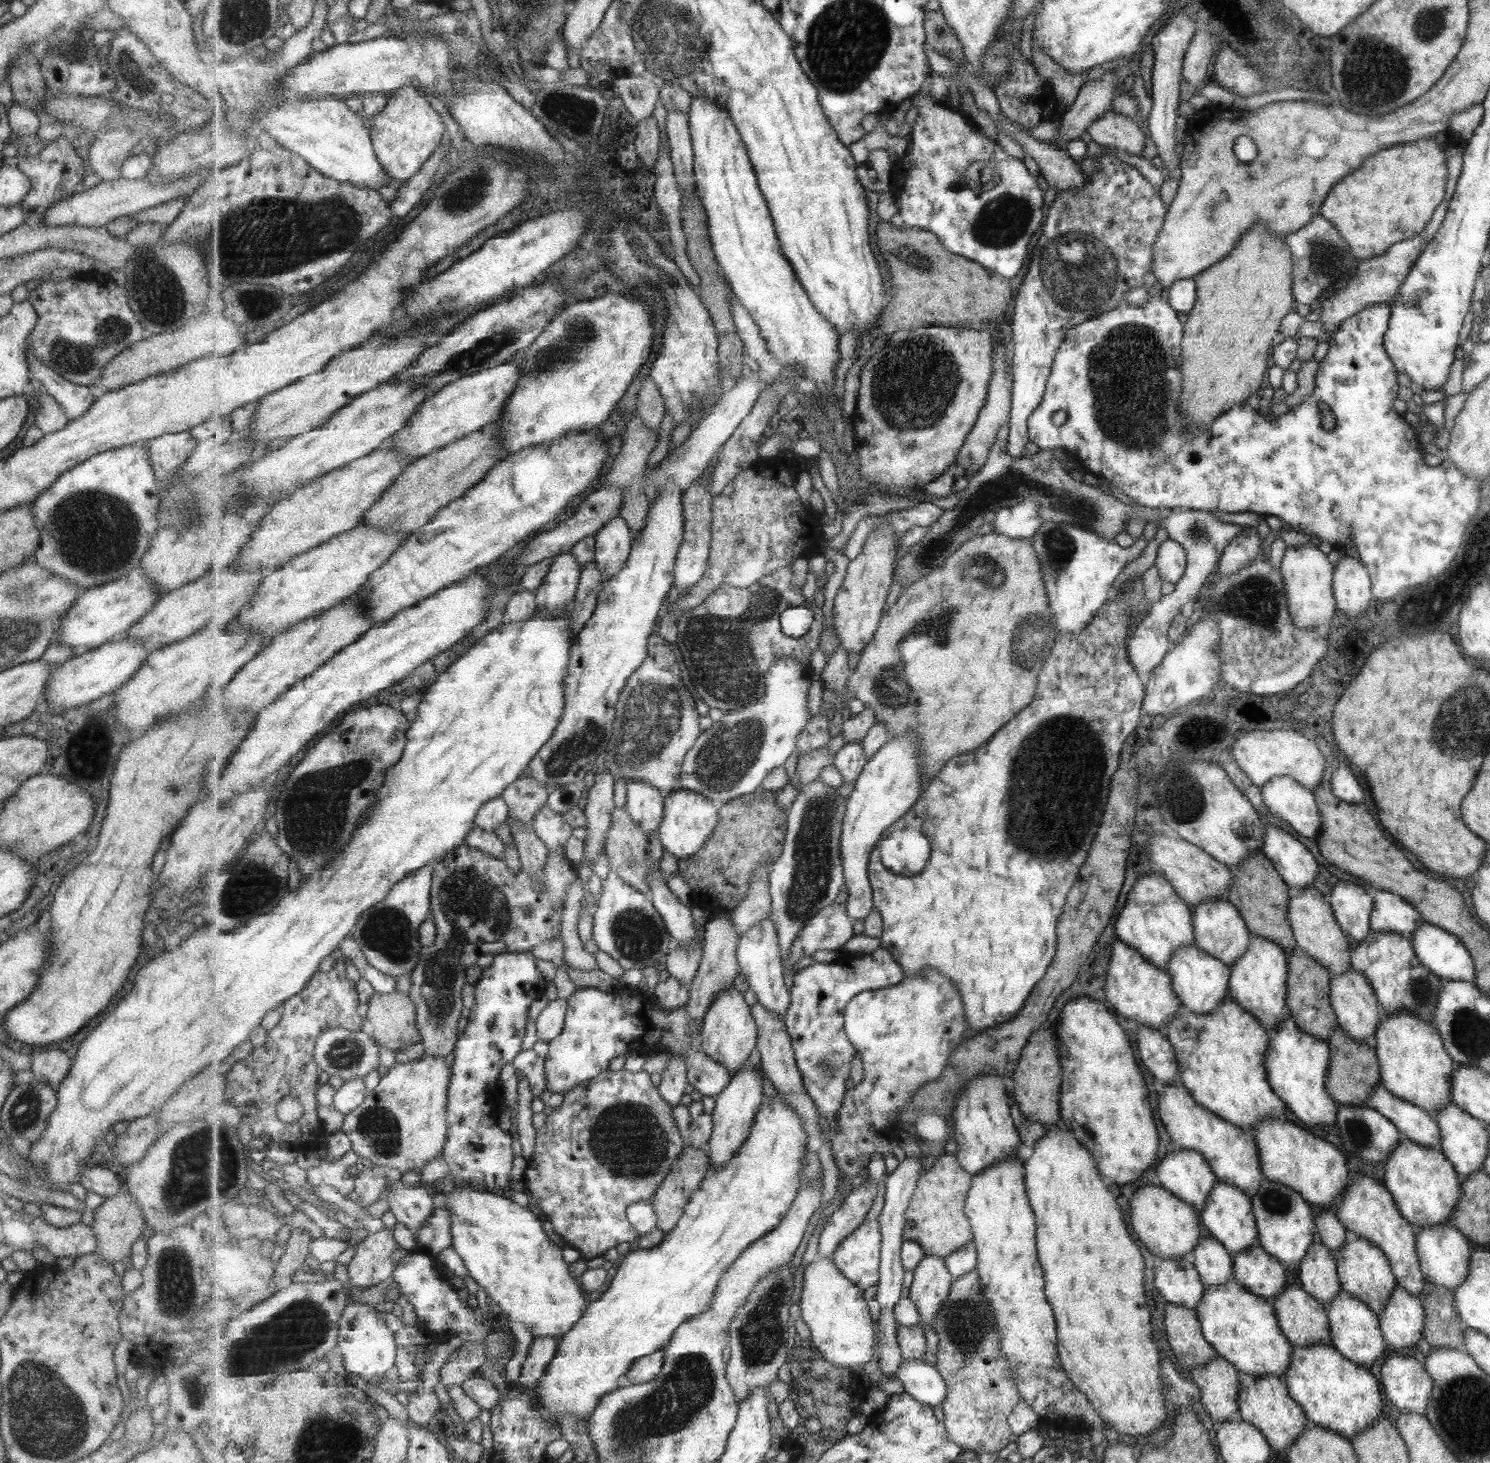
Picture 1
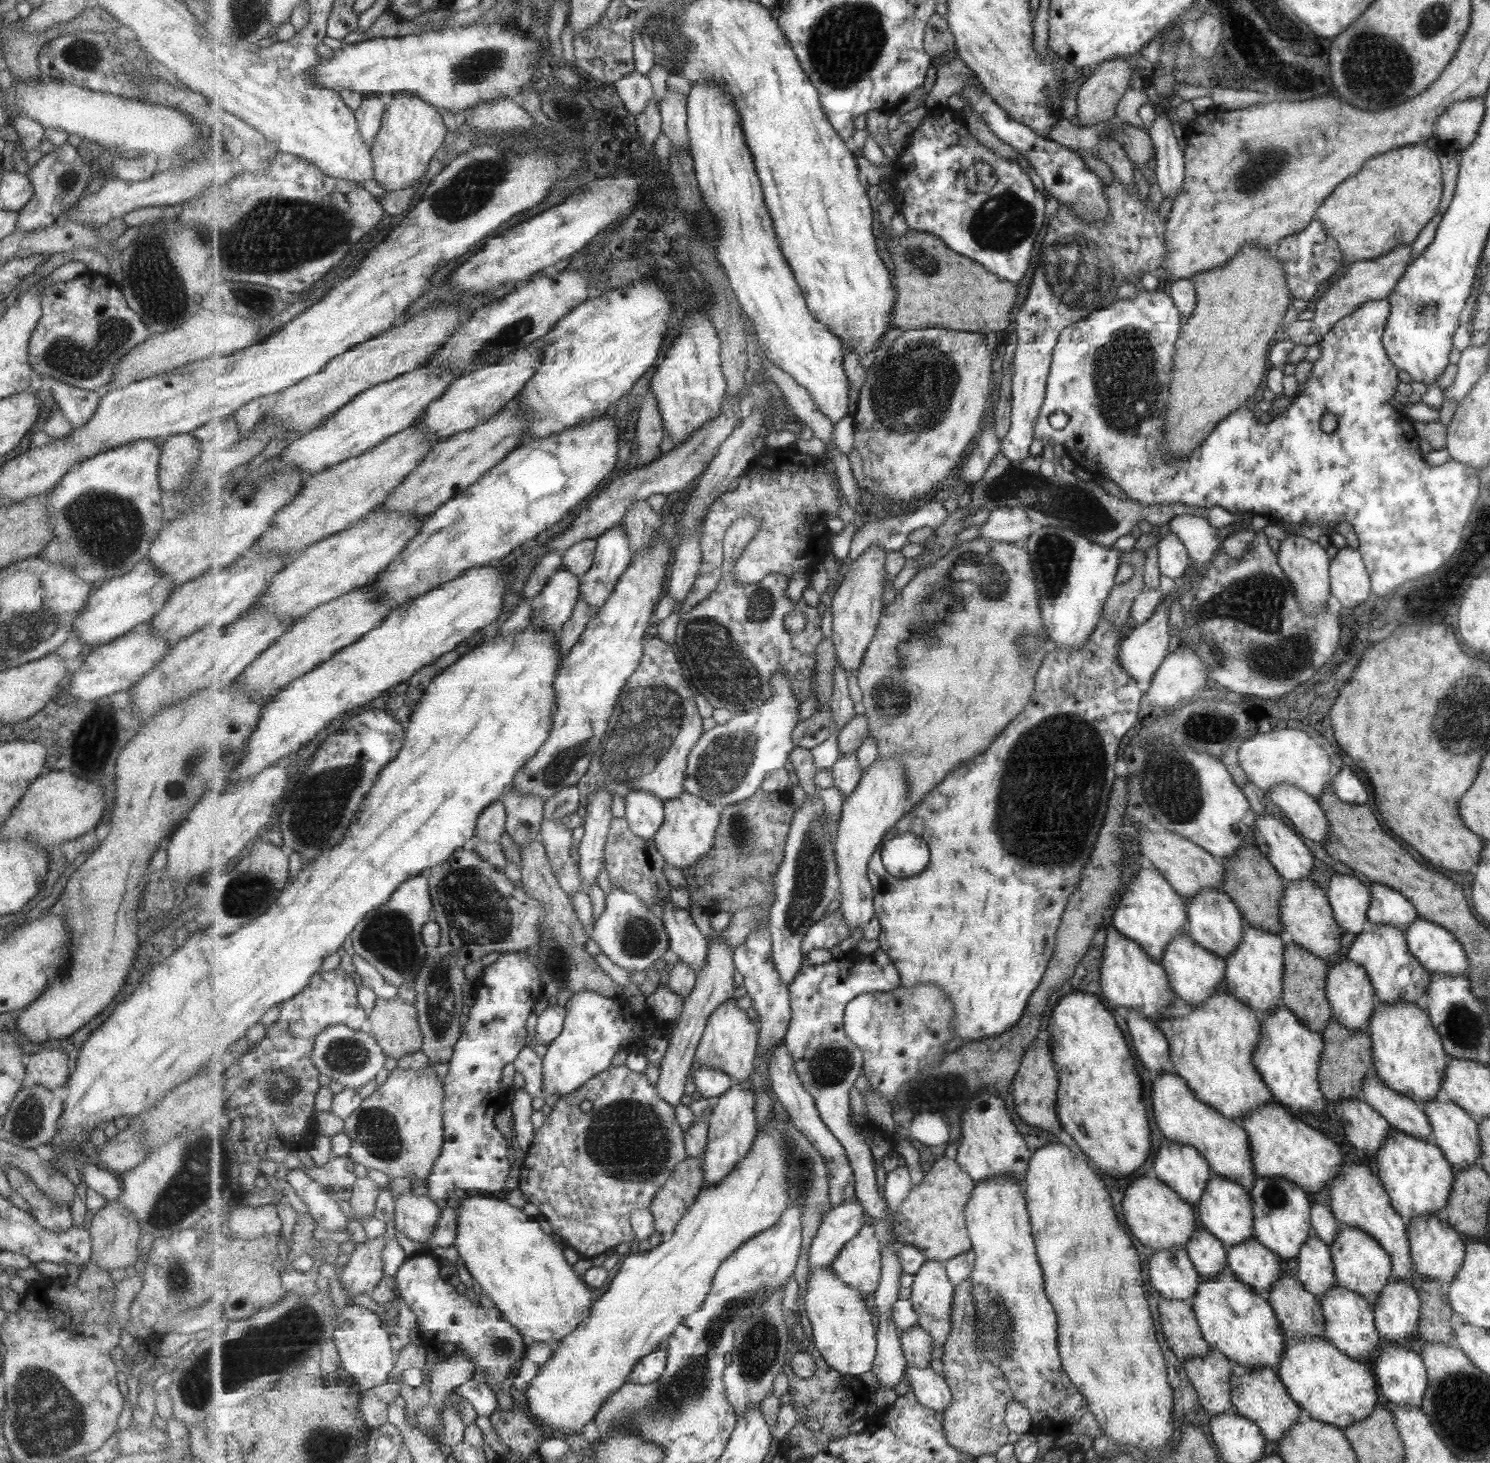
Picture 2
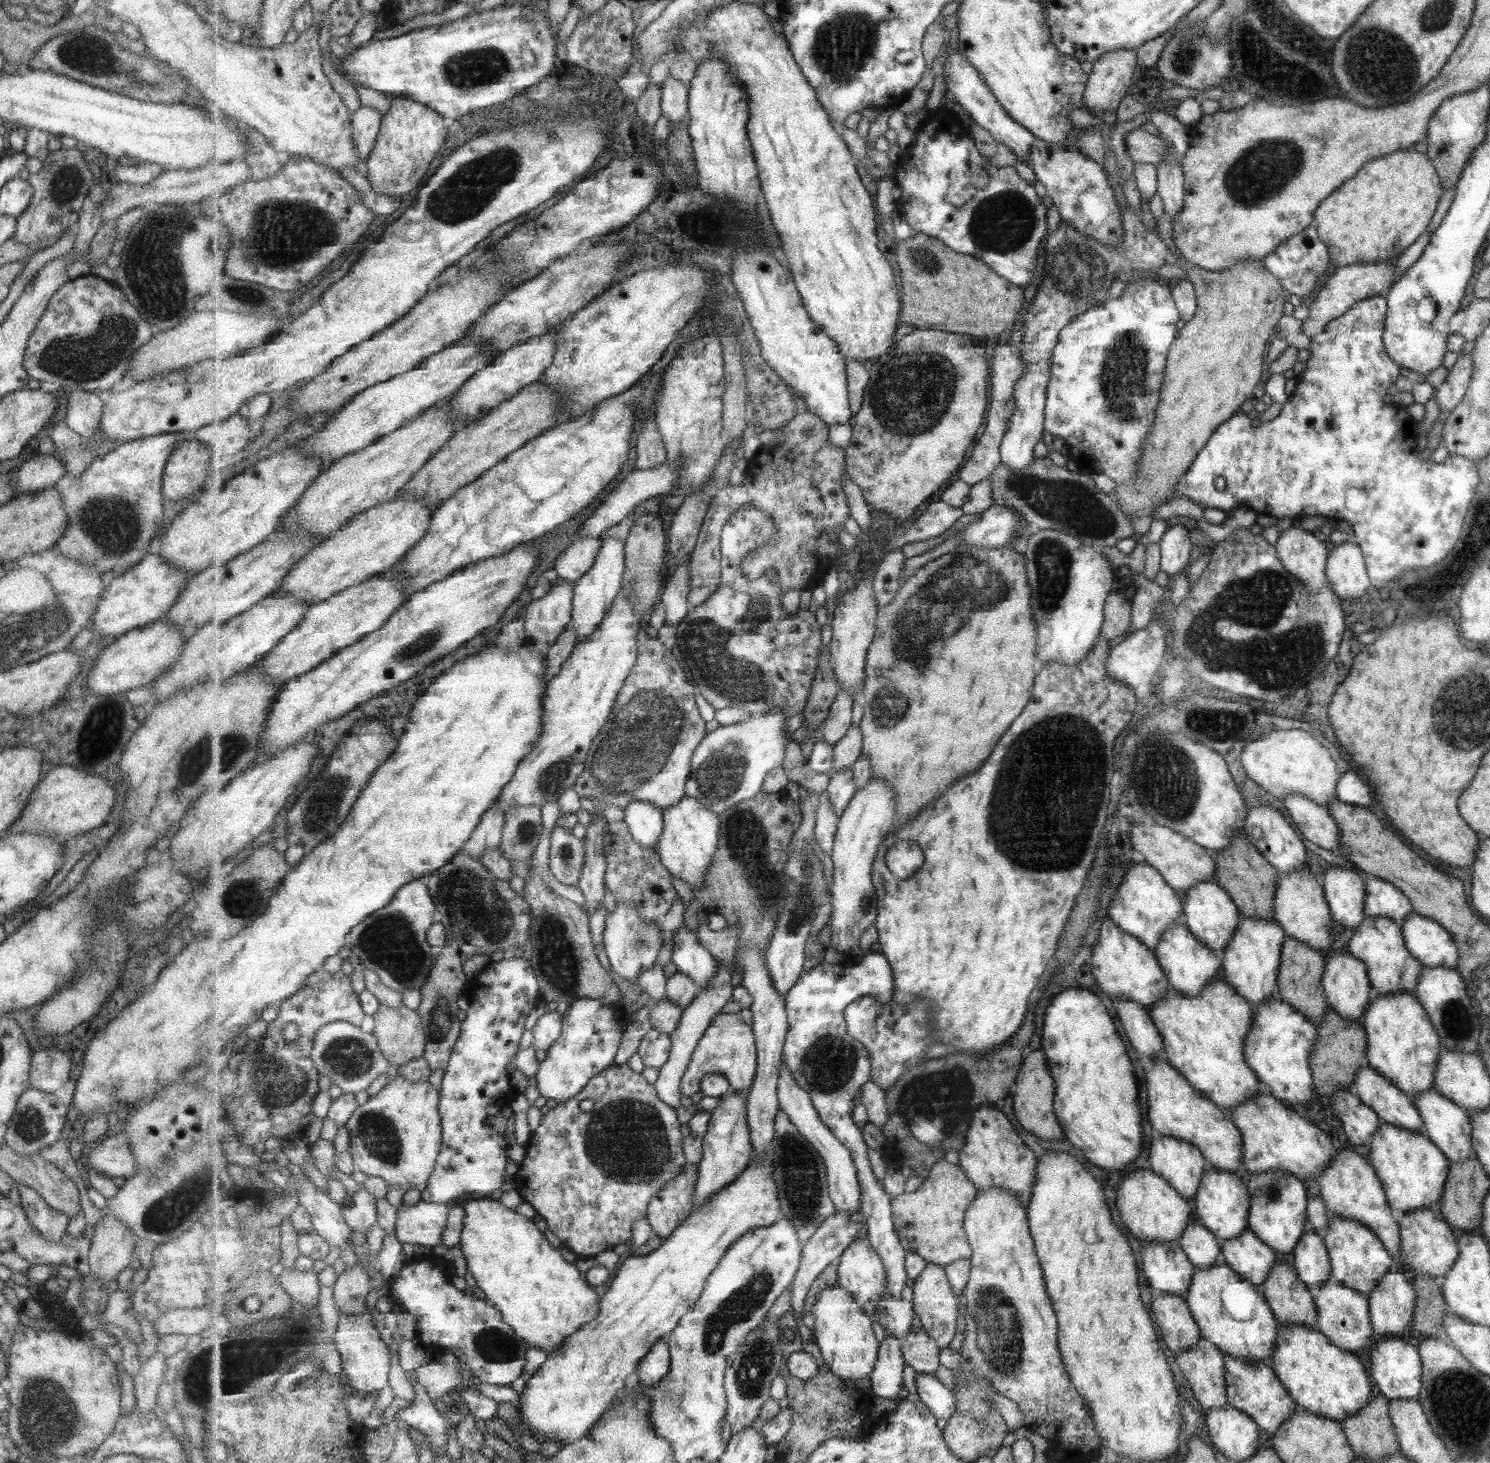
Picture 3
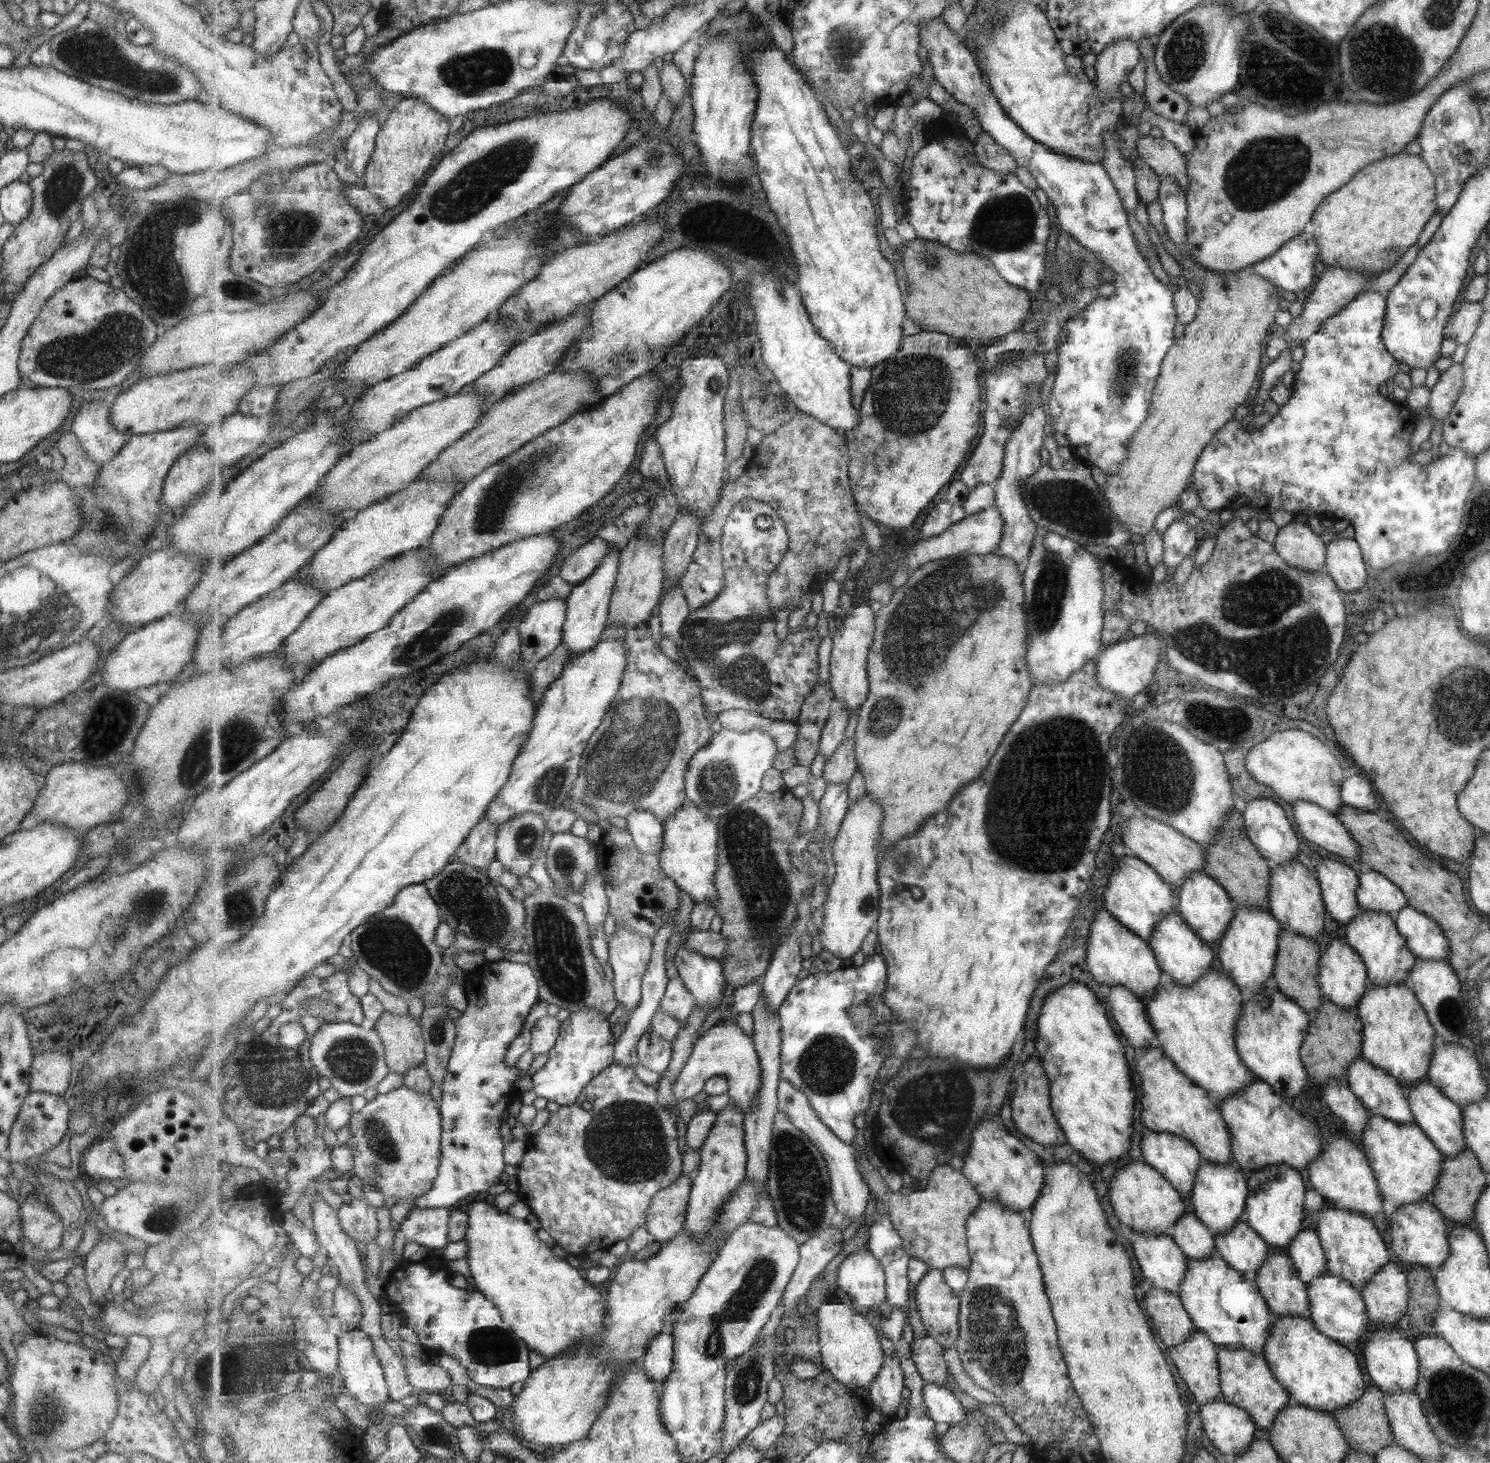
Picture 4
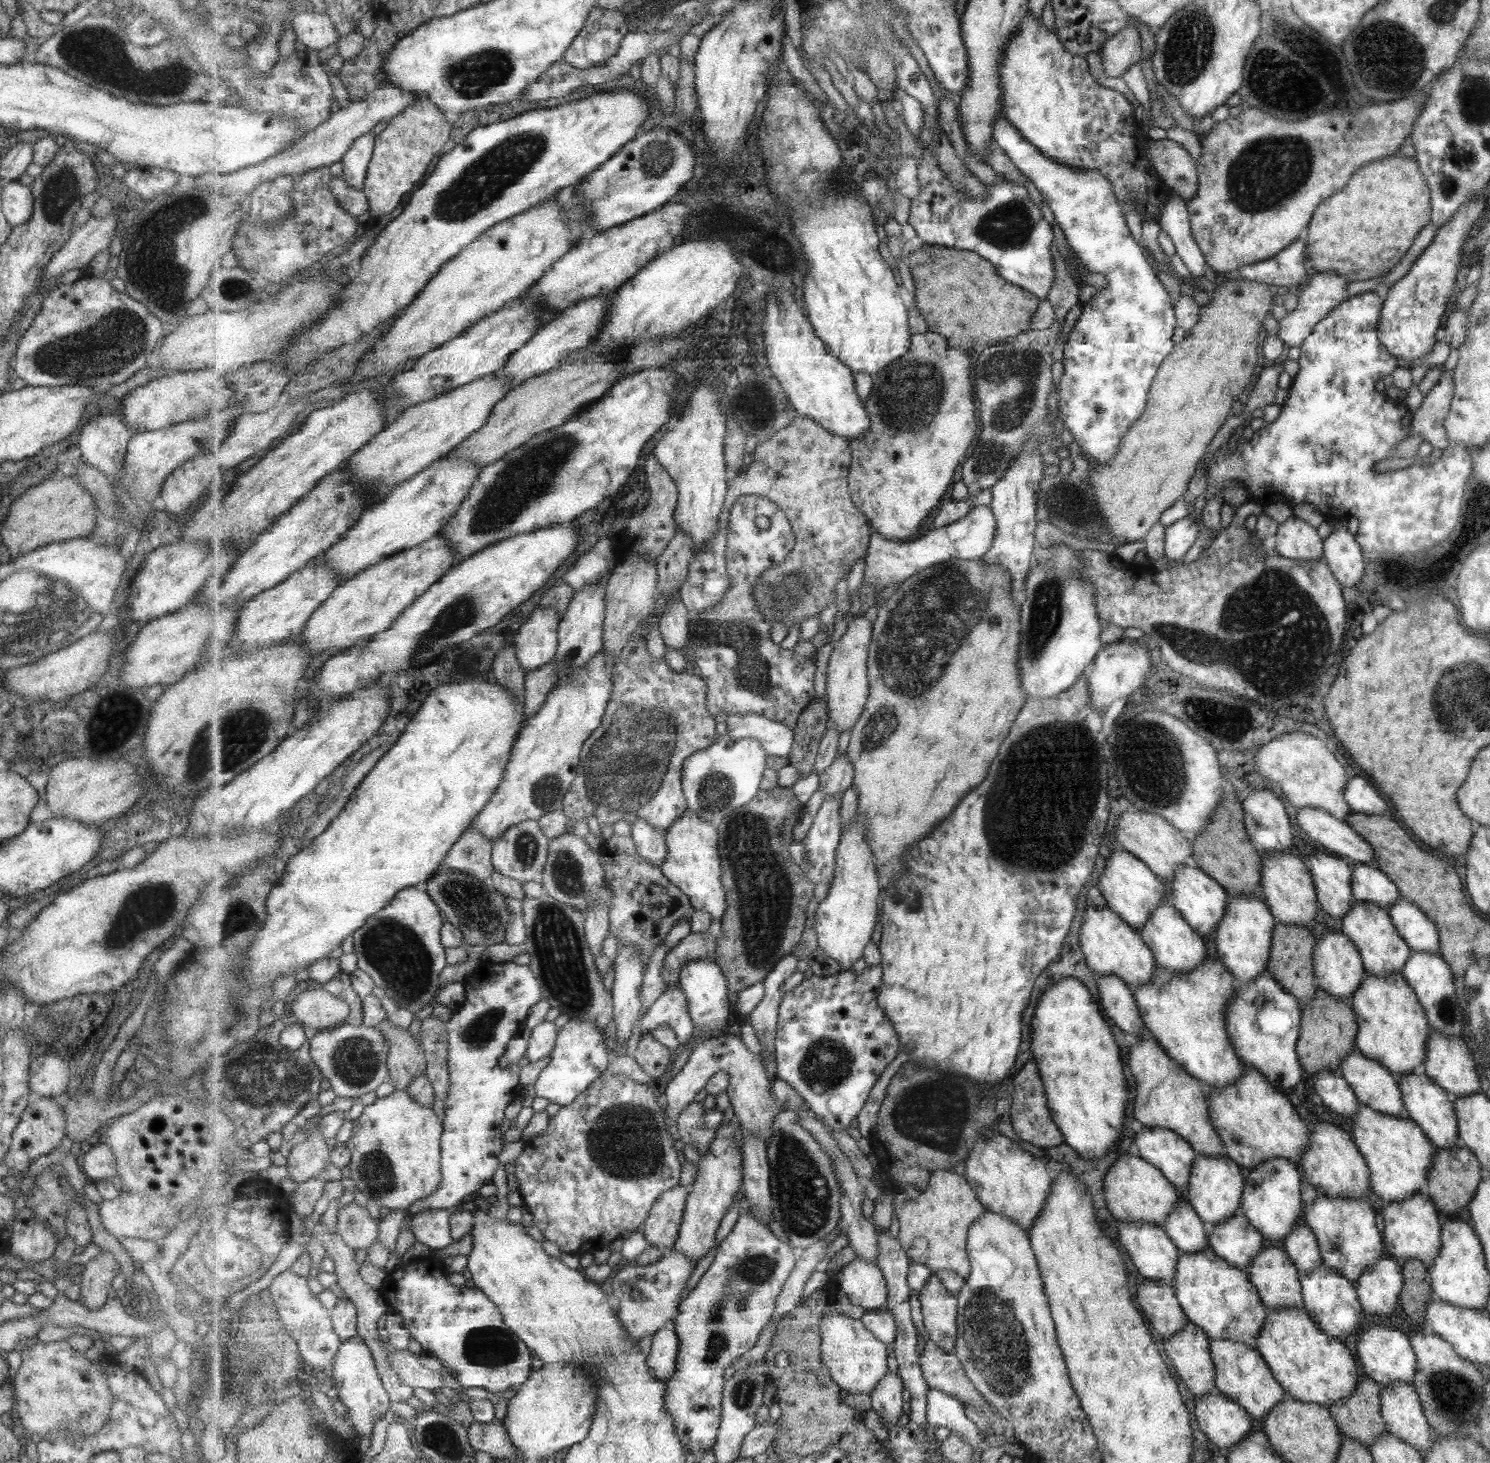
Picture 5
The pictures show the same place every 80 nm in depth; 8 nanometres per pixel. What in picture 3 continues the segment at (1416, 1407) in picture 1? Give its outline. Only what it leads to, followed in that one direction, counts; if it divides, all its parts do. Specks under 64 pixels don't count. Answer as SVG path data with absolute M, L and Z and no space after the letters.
M1389 1337L1372 1346L1369 1350L1369 1362L1371 1381L1375 1384L1379 1394L1388 1401L1398 1398L1418 1400L1418 1394L1422 1390L1422 1361L1418 1349L1397 1337Z

